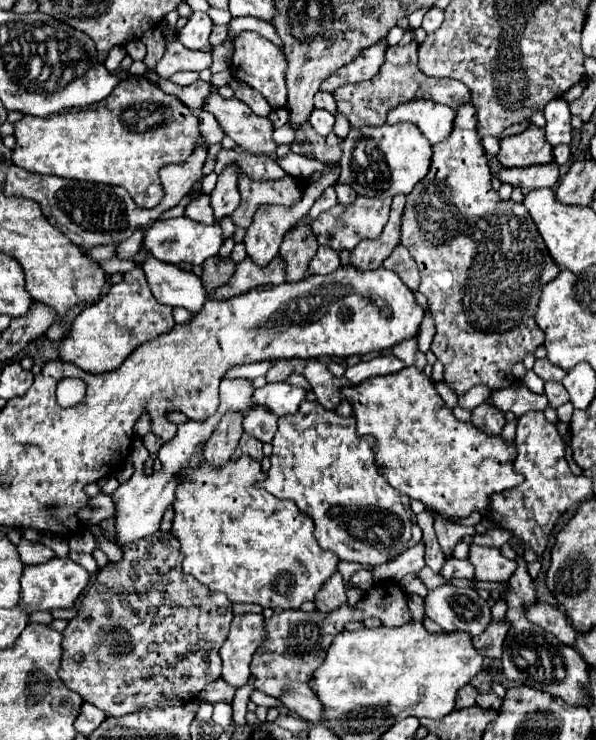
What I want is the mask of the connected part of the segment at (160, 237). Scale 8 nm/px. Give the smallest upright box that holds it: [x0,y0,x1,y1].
[142,216,222,266]

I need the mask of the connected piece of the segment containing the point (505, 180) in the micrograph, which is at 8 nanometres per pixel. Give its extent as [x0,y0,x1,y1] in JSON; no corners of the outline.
[496,164,558,192]

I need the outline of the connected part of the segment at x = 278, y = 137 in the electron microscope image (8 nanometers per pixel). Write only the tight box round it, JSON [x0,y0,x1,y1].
[274,124,294,144]

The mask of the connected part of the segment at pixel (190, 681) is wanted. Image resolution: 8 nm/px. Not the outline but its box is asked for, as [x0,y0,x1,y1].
[60,530,234,716]

